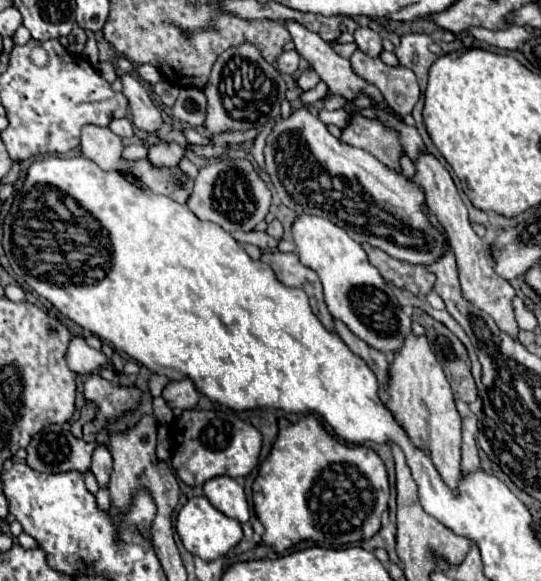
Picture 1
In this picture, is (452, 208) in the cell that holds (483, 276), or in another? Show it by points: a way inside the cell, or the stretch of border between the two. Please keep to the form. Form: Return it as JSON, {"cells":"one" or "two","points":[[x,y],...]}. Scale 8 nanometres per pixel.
{"cells":"one","points":[[481,277],[471,253]]}

